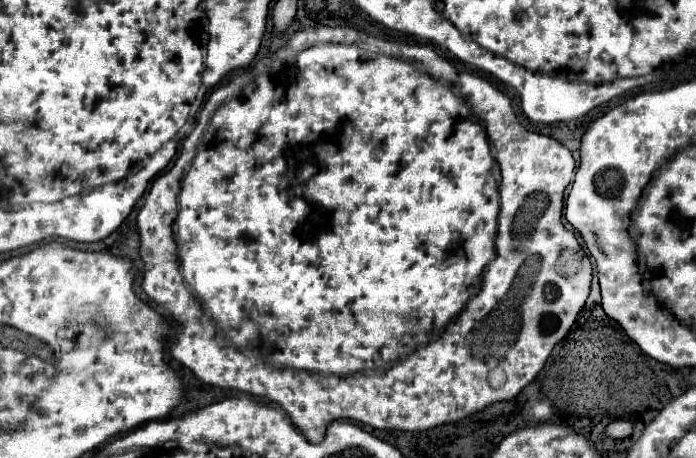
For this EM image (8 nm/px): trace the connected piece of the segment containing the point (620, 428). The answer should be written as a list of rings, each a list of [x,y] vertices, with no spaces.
[[[618,419],[618,421],[608,423],[608,427],[606,427],[604,433],[606,433],[608,437],[612,437],[612,439],[626,439],[626,437],[632,435],[632,429],[634,429],[634,425],[632,425],[630,421]]]

